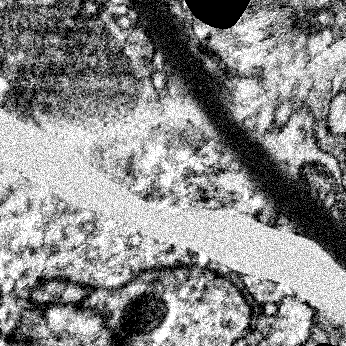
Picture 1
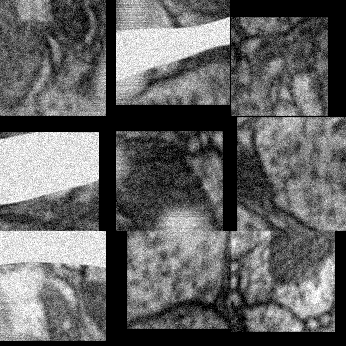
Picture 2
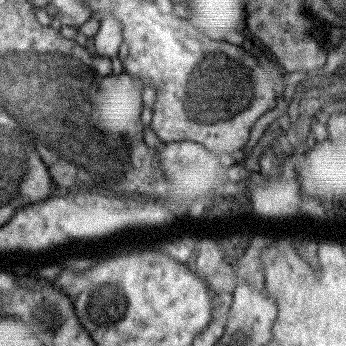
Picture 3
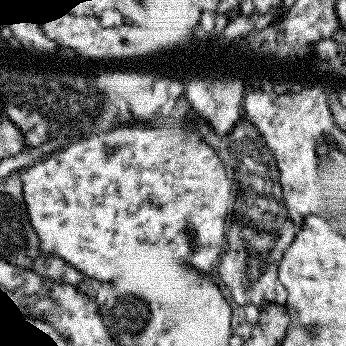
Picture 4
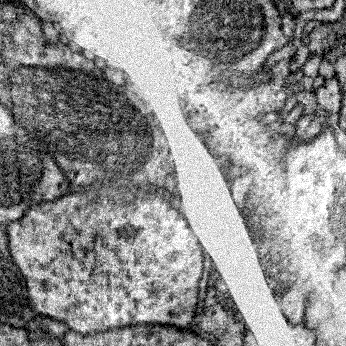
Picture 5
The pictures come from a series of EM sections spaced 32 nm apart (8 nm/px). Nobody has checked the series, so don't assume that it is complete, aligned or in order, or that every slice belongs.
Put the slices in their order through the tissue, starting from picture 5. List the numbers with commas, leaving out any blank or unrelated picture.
5, 3, 2, 1, 4

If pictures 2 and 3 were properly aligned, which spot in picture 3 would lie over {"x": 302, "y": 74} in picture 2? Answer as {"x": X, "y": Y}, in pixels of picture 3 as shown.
{"x": 340, "y": 114}

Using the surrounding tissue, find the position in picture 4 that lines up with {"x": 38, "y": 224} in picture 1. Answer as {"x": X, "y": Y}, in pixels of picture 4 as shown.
{"x": 69, "y": 184}

